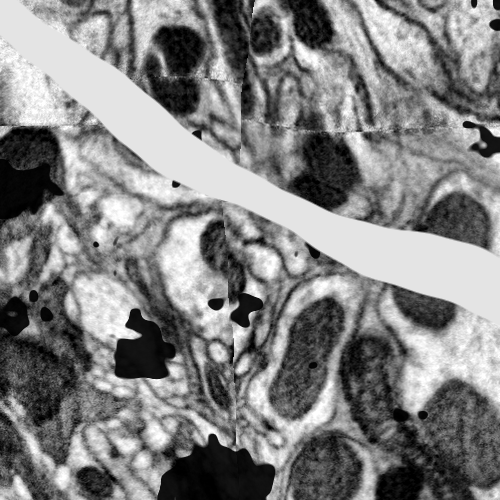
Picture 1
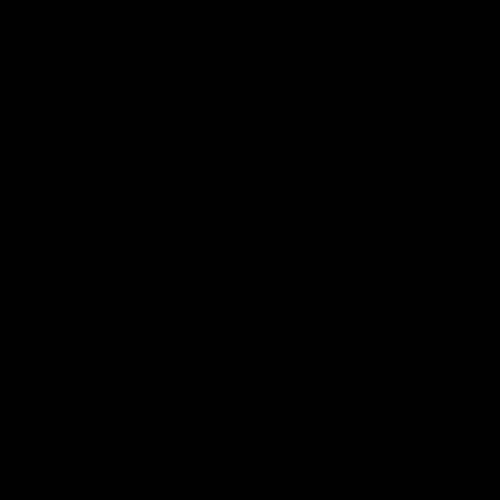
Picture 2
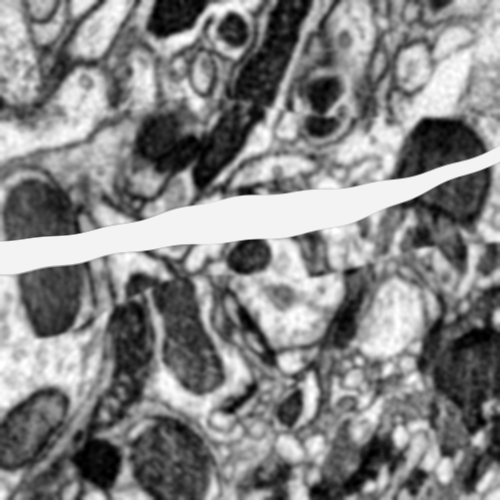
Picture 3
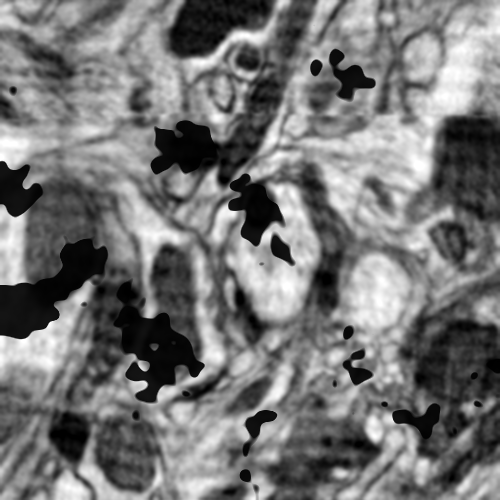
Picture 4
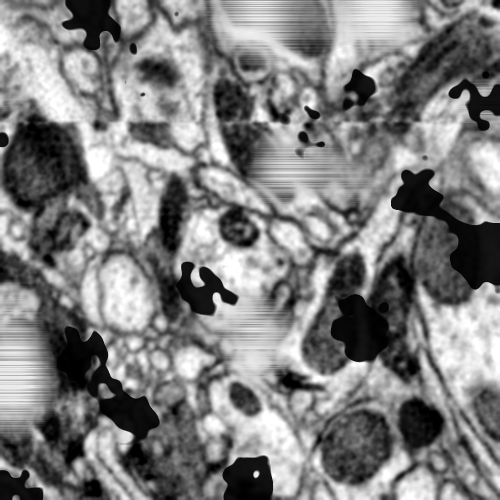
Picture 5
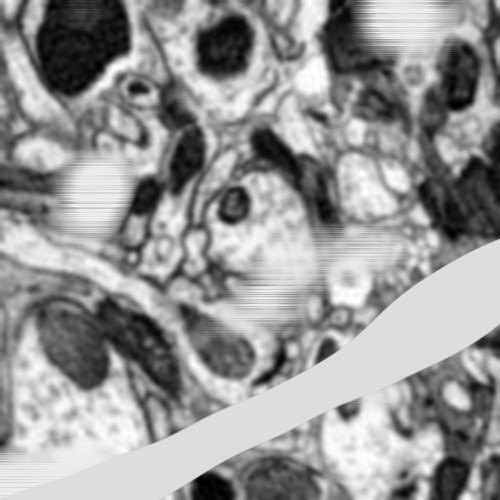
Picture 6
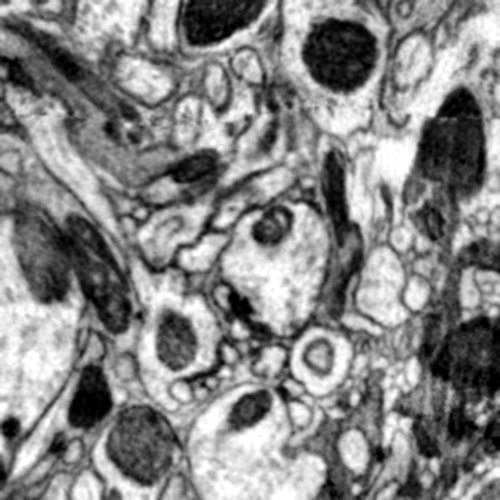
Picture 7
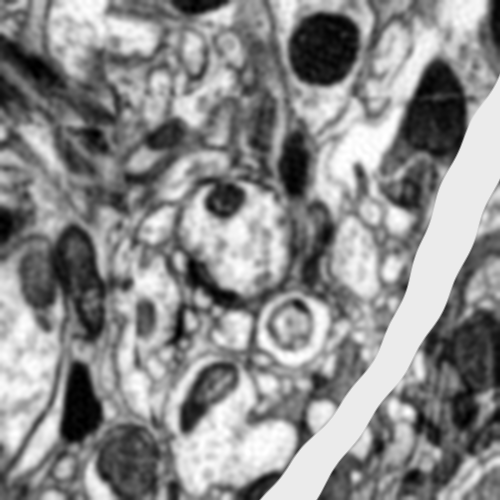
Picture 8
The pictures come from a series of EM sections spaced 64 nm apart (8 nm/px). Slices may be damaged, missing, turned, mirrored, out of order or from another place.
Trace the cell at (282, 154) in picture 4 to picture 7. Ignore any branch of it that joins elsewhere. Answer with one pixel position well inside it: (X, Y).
(264, 187)

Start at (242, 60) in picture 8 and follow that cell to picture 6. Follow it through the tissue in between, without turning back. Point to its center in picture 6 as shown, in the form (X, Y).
(139, 92)

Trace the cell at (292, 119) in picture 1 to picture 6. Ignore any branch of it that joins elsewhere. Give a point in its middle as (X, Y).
(123, 124)

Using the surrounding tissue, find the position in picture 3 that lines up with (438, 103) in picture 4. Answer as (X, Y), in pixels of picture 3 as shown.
(416, 107)

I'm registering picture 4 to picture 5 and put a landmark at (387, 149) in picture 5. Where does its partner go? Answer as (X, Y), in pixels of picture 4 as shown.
(121, 139)

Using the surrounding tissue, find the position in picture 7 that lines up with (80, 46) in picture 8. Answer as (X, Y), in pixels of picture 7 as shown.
(107, 48)

